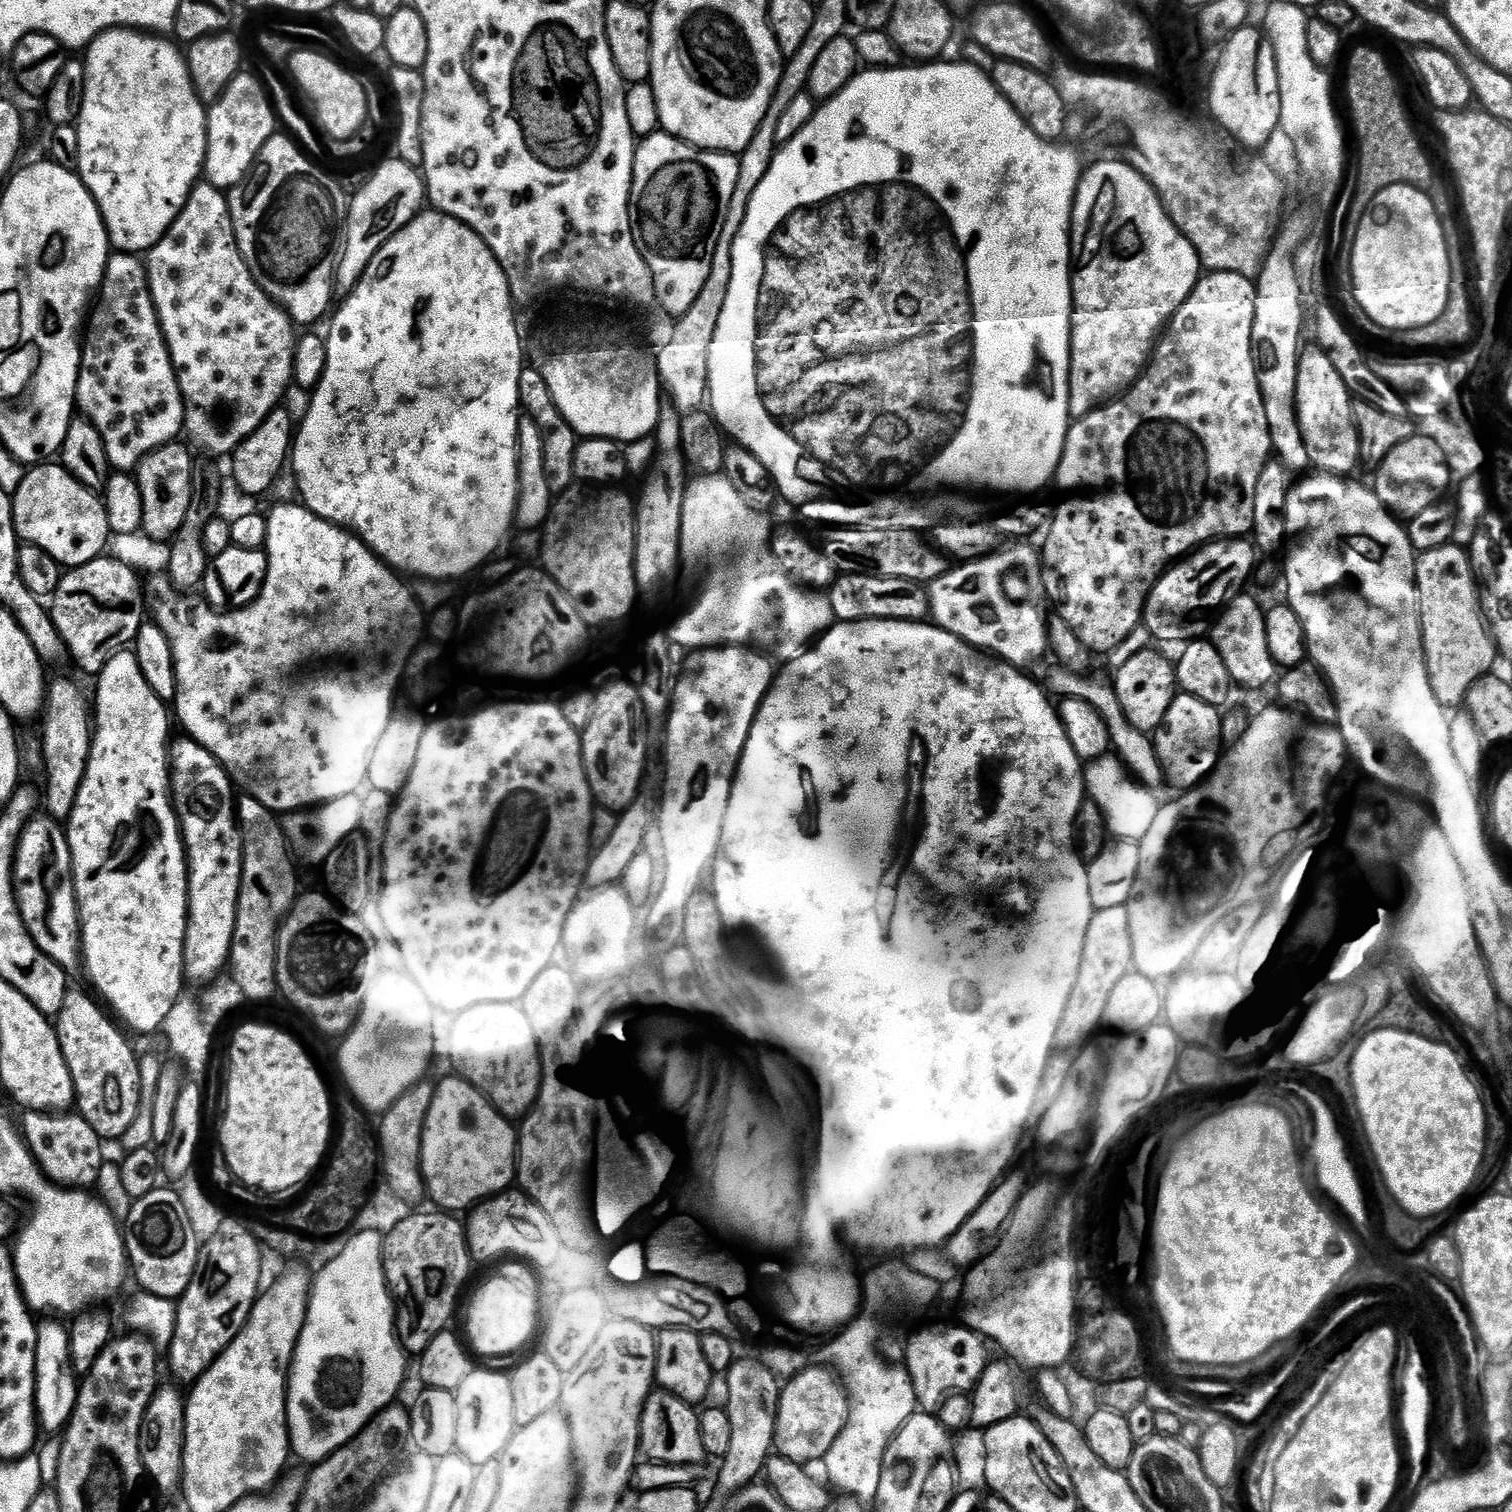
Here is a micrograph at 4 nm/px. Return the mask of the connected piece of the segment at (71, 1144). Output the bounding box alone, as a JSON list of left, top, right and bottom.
[22,1110,104,1190]

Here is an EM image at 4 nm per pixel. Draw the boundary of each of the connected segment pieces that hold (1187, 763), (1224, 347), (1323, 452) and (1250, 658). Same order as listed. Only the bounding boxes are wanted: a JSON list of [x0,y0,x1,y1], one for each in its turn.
[[1154,694,1221,790],[1042,272,1273,654],[1296,346,1360,474],[1210,594,1278,688]]

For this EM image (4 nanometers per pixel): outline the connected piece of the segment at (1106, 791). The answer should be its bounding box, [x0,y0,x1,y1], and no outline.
[1085,754,1160,840]

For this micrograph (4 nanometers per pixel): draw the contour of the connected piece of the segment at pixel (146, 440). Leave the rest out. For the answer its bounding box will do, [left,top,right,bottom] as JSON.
[76,254,184,470]

